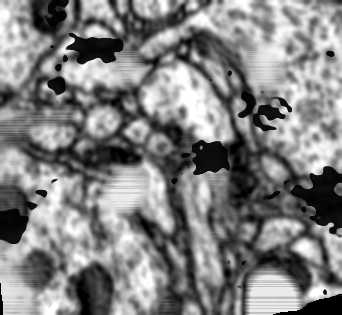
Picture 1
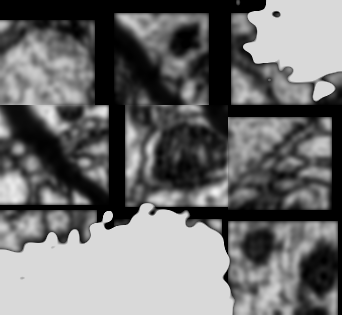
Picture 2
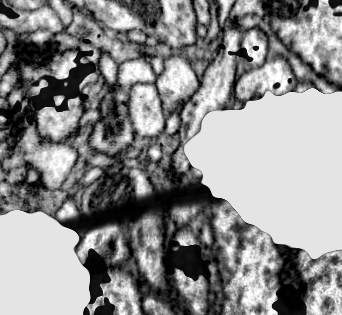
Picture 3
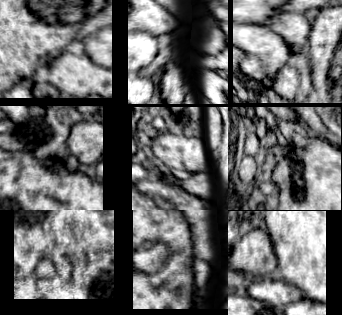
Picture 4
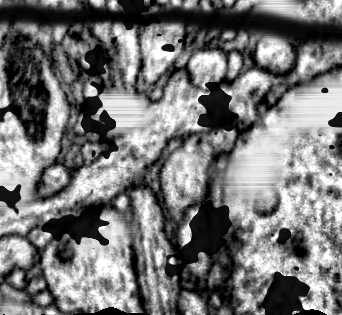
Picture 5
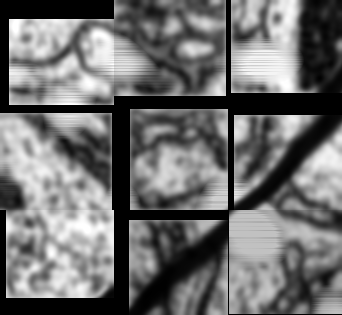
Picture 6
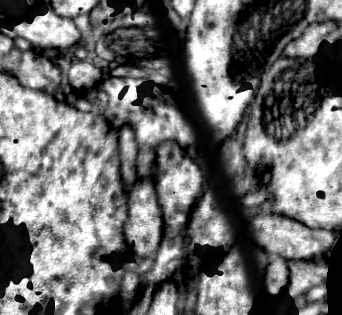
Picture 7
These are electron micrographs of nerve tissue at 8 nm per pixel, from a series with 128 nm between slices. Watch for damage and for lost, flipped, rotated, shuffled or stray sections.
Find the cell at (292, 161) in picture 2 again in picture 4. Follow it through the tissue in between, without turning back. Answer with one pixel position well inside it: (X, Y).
(42, 89)

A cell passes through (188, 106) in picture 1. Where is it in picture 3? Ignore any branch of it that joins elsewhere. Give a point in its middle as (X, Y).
(180, 78)

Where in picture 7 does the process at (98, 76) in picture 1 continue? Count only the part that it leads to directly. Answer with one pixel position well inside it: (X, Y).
(41, 26)

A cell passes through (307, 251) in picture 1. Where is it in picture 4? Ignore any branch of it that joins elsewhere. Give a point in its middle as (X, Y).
(279, 293)

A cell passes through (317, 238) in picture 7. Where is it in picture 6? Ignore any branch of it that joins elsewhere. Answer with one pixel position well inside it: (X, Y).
(294, 209)

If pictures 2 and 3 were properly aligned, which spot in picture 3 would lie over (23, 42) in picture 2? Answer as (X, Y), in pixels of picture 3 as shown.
(75, 43)

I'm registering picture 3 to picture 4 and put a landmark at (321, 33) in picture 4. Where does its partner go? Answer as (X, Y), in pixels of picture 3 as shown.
(3, 54)

